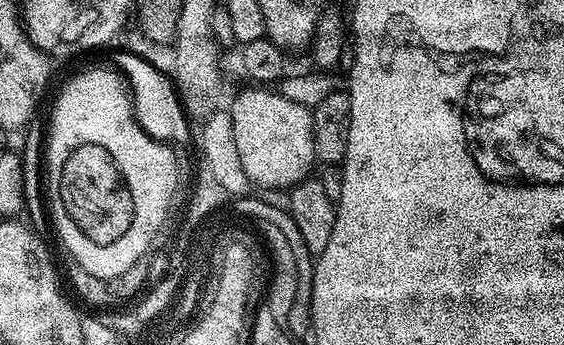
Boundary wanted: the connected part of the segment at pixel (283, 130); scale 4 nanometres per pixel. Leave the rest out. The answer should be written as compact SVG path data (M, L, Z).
M256 87L260 89L244 89L232 101L230 112L232 122L234 123L234 144L238 147L238 159L242 159L242 171L246 171L249 182L253 186L261 185L264 189L284 189L291 190L292 186L299 185L300 182L309 180L312 165L317 164L316 152L314 151L314 131L312 130L312 109L302 103L294 103L290 99L286 99L280 92L268 90L268 87Z

